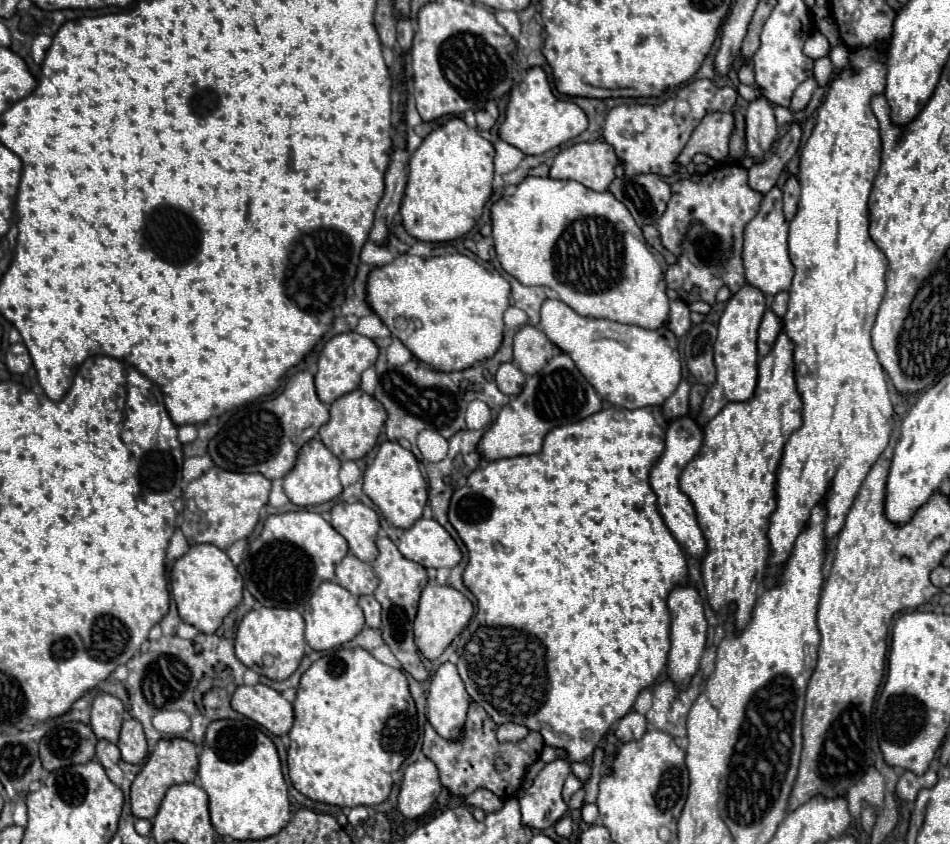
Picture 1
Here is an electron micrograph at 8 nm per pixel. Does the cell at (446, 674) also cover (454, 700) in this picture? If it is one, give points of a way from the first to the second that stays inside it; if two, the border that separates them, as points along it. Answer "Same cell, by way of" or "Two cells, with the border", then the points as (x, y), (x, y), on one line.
Same cell, by way of (458, 686)

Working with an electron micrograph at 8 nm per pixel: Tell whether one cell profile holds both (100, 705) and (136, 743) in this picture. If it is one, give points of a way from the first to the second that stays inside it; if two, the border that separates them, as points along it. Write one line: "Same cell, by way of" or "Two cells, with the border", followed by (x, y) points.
Two cells, with the border (117, 744), (120, 737), (123, 721), (125, 720), (125, 717), (127, 715)

